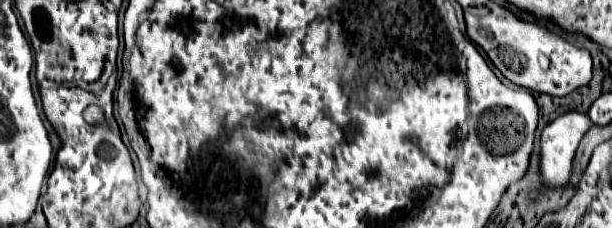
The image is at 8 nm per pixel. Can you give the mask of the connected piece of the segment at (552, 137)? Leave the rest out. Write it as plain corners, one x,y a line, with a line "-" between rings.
567,112
547,124
541,136
541,172
549,188
567,186
573,154
591,126
585,112

